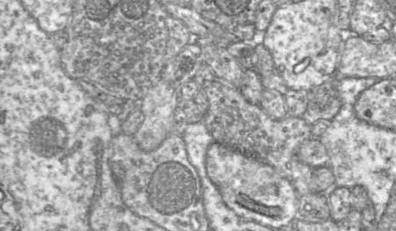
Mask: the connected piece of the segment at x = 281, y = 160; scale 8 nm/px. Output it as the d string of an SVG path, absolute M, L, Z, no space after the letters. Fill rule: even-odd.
M219 79L202 88L209 102L202 122L215 142L255 156L271 165L282 177L290 181L299 197L312 193L310 180L314 169L298 158L300 145L312 138L311 125L302 117L273 119L259 105L245 99L239 89Z

